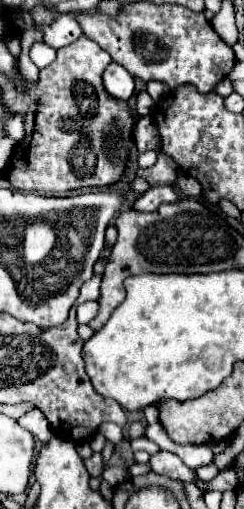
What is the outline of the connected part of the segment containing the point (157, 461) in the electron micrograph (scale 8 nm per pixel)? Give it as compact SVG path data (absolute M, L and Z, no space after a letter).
M161 450L159 454L151 456L151 466L153 466L153 472L157 474L165 474L165 476L171 476L171 478L177 478L177 480L183 480L183 482L193 482L201 492L207 492L209 490L209 484L205 480L199 480L195 470L189 470L179 456L171 454L171 452L165 452Z

